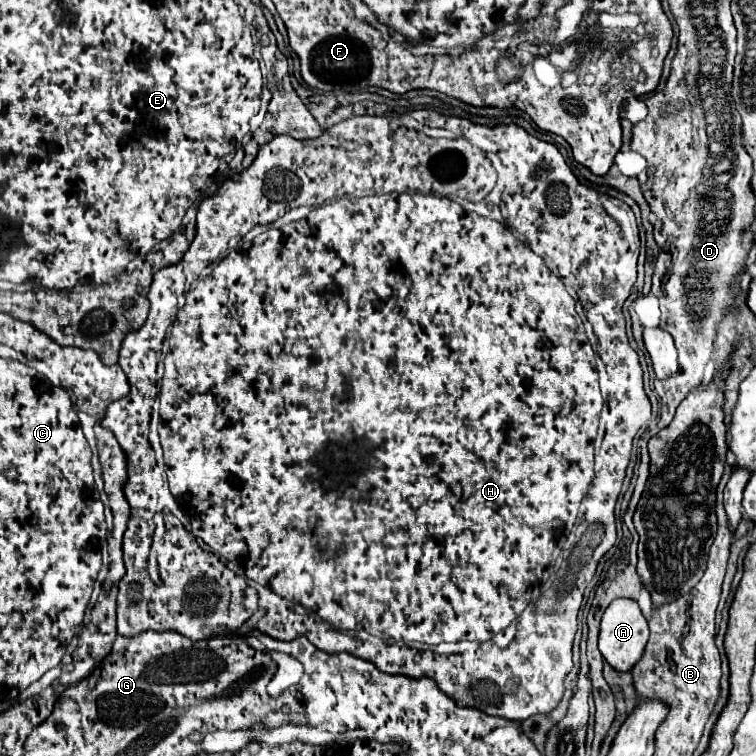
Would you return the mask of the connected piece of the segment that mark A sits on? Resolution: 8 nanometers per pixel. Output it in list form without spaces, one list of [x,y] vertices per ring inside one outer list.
[[[615,599],[601,617],[601,633],[599,633],[599,651],[603,659],[617,671],[629,671],[639,657],[643,655],[643,649],[649,639],[649,627],[647,619],[643,617],[637,601],[633,599]]]

